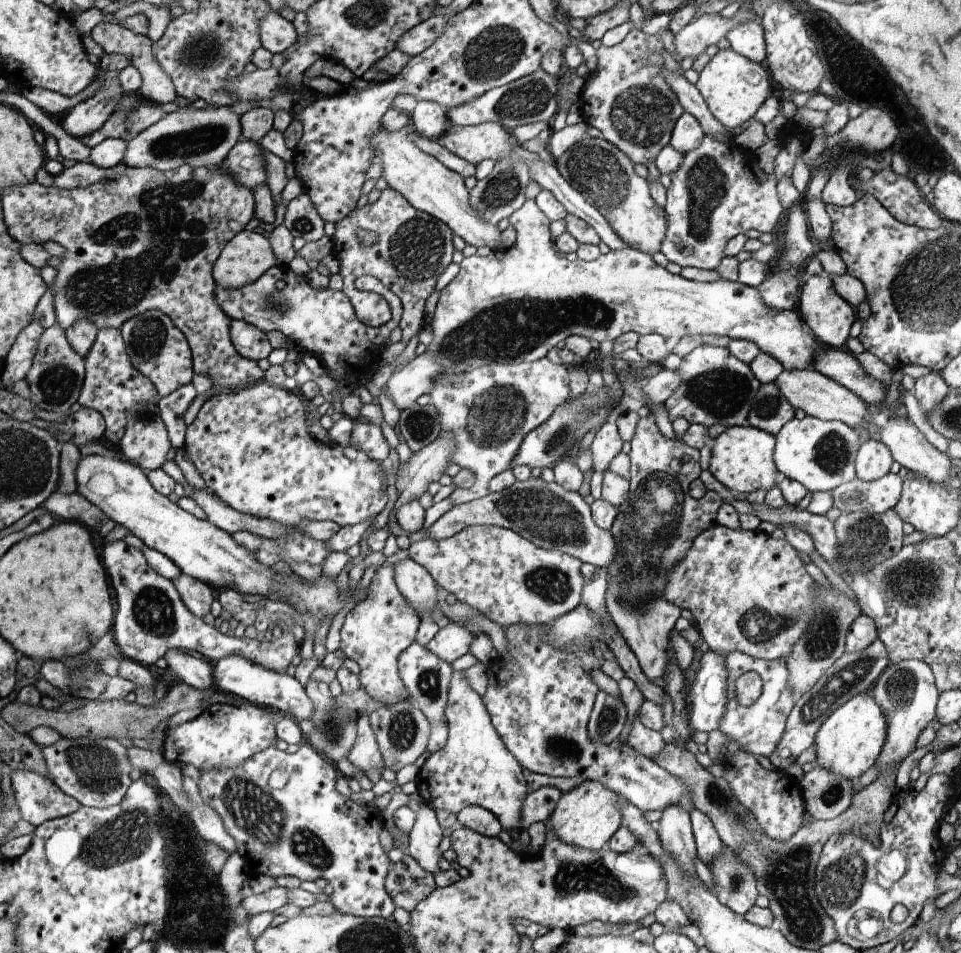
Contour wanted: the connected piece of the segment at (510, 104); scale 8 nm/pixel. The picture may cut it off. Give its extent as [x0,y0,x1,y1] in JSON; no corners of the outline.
[447,67,559,131]

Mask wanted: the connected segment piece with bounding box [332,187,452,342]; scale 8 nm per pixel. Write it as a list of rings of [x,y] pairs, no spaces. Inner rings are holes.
[[[387,187],[382,190],[375,203],[363,208],[354,208],[348,216],[335,223],[332,254],[340,261],[339,274],[343,278],[343,292],[352,296],[361,276],[378,277],[386,288],[393,290],[404,305],[401,316],[400,332],[402,342],[410,342],[419,334],[424,322],[424,304],[432,294],[440,274],[452,262],[452,234],[450,227],[441,220],[414,208],[402,193]],[[358,230],[376,232],[378,240],[366,246],[358,240]]]

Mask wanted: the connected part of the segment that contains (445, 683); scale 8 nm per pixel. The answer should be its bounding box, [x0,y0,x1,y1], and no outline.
[398,642,453,754]

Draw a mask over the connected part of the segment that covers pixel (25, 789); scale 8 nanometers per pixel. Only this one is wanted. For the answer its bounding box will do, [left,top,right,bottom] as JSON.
[10,770,82,828]

